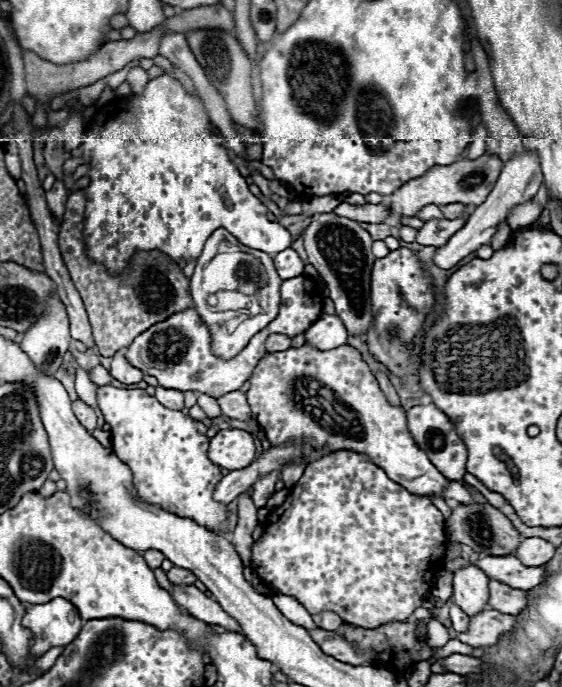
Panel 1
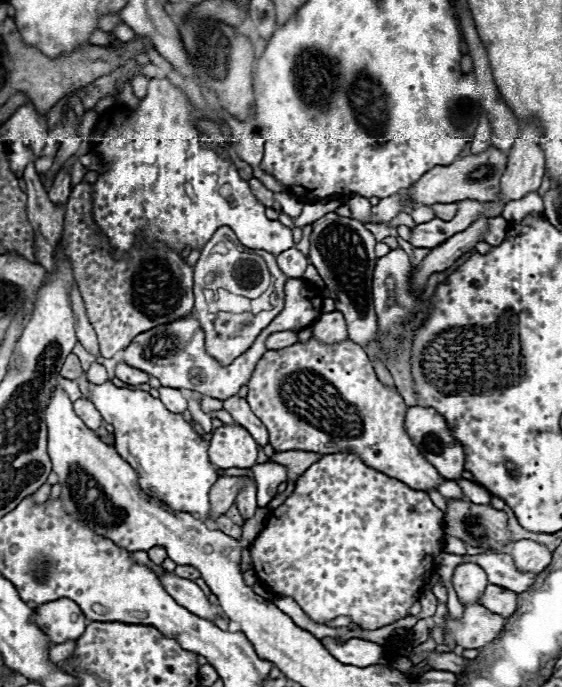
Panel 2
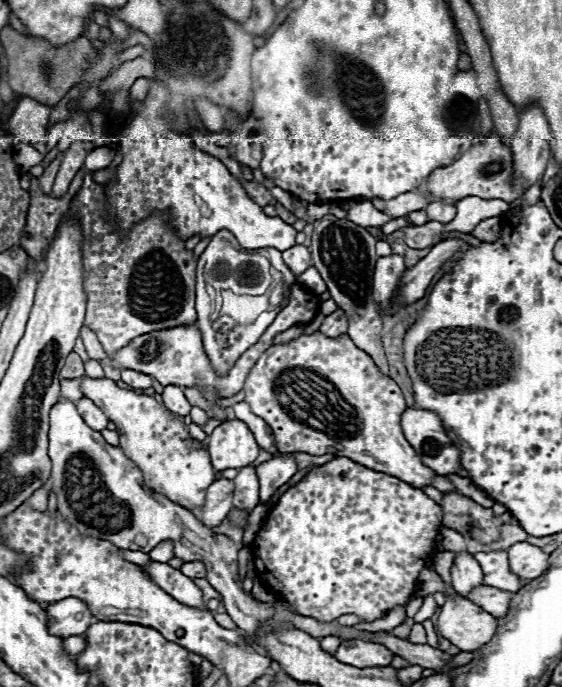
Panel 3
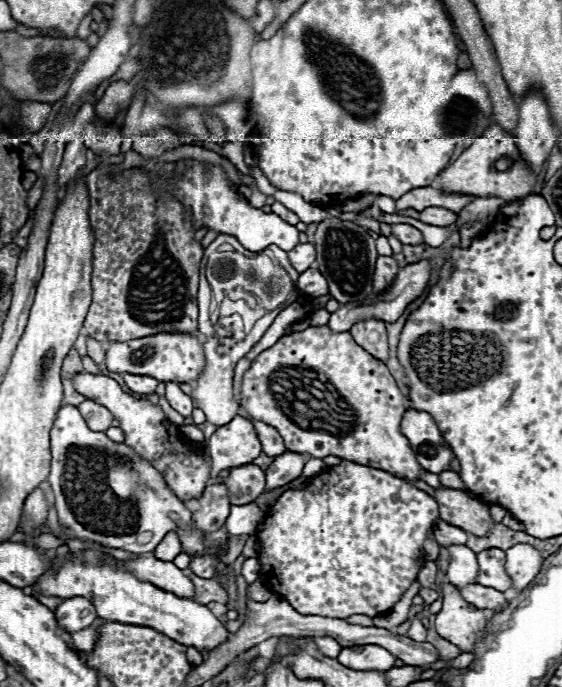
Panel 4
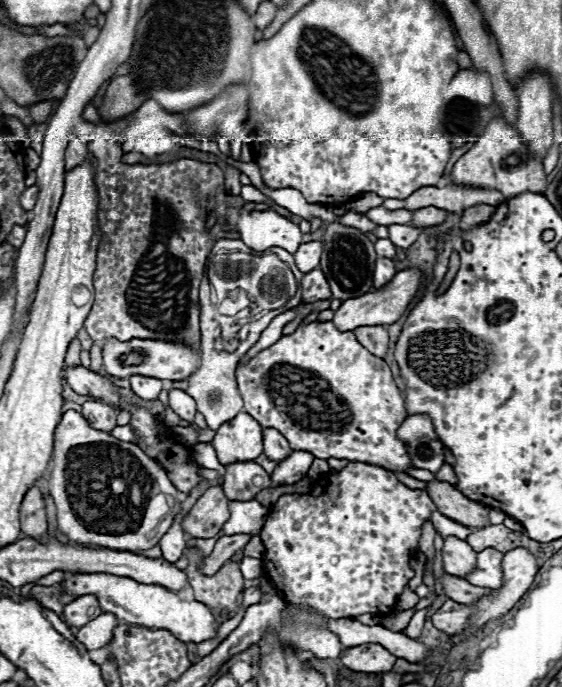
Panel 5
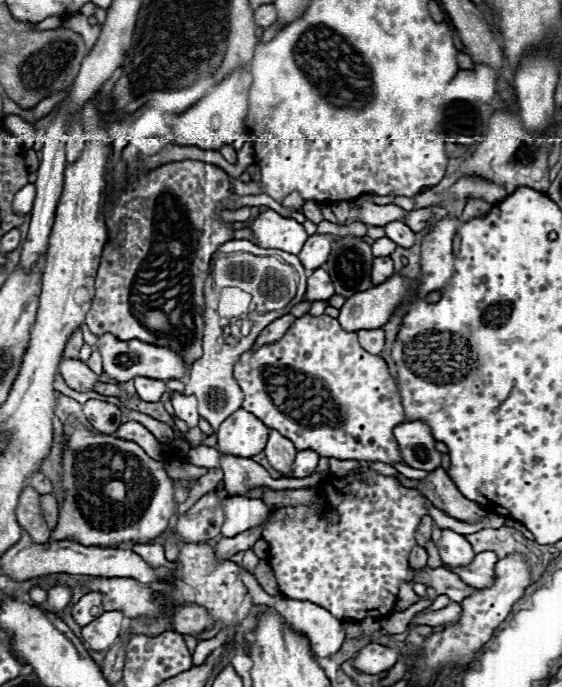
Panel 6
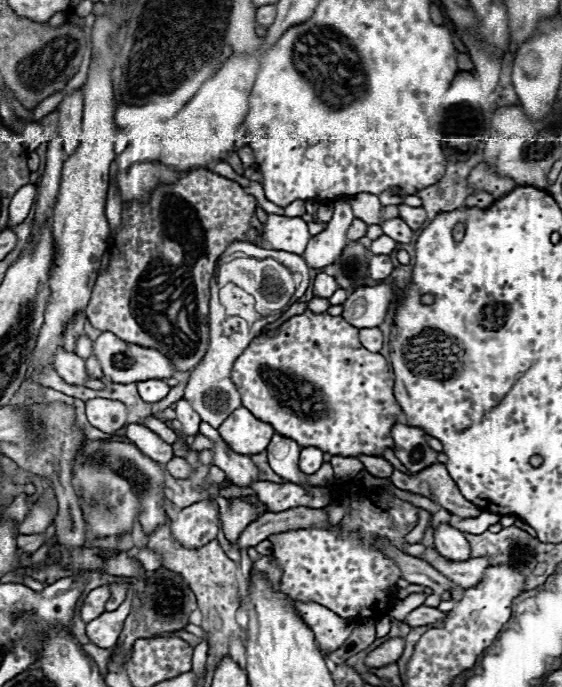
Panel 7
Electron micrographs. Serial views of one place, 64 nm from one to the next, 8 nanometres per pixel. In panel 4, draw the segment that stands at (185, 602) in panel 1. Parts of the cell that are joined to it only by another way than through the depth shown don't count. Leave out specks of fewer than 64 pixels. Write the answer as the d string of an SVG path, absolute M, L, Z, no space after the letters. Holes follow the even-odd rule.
M140 556L134 560L116 560L126 572L132 572L138 580L150 582L162 590L168 590L180 598L194 598L194 584L190 578L174 566L154 556Z

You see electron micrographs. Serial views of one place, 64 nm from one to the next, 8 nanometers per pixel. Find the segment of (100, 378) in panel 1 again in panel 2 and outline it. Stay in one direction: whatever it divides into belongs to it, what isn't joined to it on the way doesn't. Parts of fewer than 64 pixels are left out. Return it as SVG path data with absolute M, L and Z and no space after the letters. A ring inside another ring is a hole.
M94 362L94 364L90 364L90 368L86 370L86 378L88 378L90 382L94 382L94 384L102 384L102 382L108 380L108 374L106 374L106 368L104 368L102 364Z

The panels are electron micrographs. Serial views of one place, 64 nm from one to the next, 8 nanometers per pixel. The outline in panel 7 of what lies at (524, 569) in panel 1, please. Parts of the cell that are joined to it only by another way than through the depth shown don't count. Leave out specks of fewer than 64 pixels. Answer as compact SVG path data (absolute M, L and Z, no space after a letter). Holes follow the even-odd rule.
M426 548L422 554L422 560L432 564L432 568L436 568L442 576L448 576L448 580L452 580L454 584L458 584L464 590L478 584L484 576L484 570L490 566L488 558L470 558L464 562L448 560L448 558L440 556L436 552L436 548Z

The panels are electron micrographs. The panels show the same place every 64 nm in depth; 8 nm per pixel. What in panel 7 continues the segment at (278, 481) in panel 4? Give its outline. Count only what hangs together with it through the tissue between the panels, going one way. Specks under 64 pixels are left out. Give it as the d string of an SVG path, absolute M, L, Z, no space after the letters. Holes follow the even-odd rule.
M302 448L300 452L300 470L304 474L314 474L322 466L322 454L320 448Z

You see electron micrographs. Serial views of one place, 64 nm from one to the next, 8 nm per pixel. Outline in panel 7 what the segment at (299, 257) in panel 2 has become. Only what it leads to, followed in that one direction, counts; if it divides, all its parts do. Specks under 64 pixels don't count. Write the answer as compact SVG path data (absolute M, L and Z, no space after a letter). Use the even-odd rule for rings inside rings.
M336 202L334 204L334 216L328 222L326 230L312 236L312 240L308 242L308 248L304 252L308 266L324 268L342 256L344 248L350 244L346 232L352 226L352 220L354 220L354 214L352 214L350 204L348 202Z

